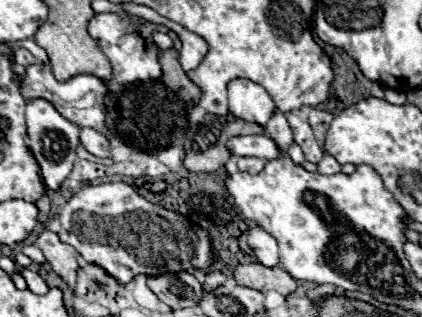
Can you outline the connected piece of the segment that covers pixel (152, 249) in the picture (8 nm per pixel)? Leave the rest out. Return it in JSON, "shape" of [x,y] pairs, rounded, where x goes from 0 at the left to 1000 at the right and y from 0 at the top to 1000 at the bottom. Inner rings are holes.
{"shape":[[[263,574],[263,580],[239,580],[239,587],[201,587],[187,606],[173,612],[173,625],[164,631],[173,669],[168,669],[168,726],[192,776],[192,801],[201,808],[206,826],[225,826],[239,845],[249,845],[263,871],[273,871],[287,896],[306,890],[310,877],[320,877],[325,864],[353,864],[353,871],[377,871],[391,858],[429,858],[429,852],[495,852],[495,833],[509,808],[505,782],[500,782],[500,757],[491,744],[491,732],[467,713],[443,700],[434,681],[367,650],[353,631],[344,631],[339,618],[329,618],[320,606],[315,587],[296,580],[296,574]]]}

